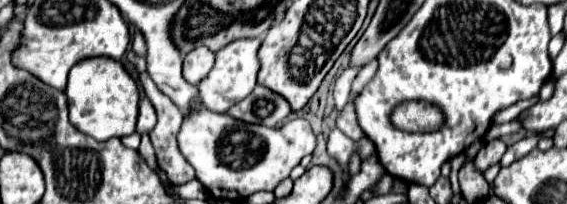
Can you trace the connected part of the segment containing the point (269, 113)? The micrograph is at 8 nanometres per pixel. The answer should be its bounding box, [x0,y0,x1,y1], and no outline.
[228,85,290,127]

